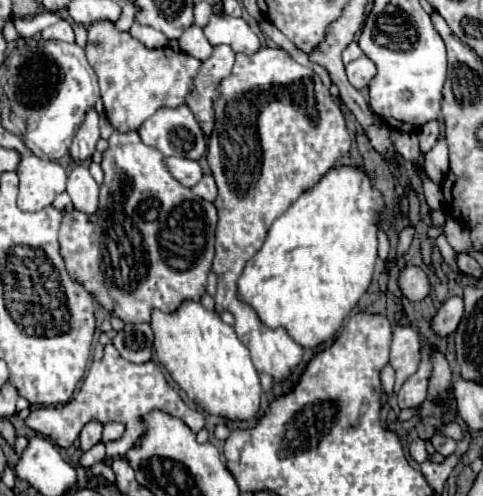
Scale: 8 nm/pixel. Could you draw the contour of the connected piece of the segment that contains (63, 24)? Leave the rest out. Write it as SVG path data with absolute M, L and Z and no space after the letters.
M59 19L55 25L47 27L41 35L43 35L43 39L57 39L57 41L67 41L67 43L75 41L73 25L67 19Z

